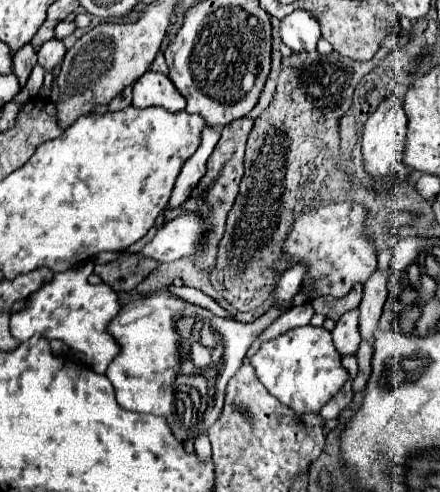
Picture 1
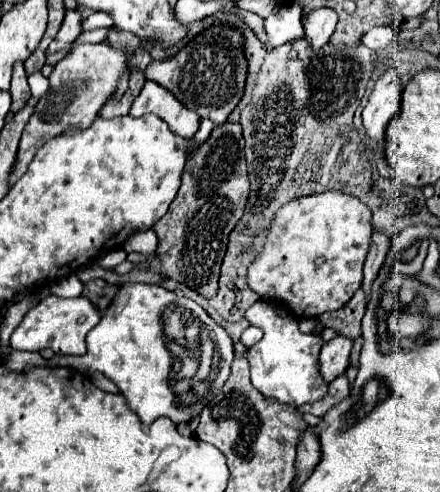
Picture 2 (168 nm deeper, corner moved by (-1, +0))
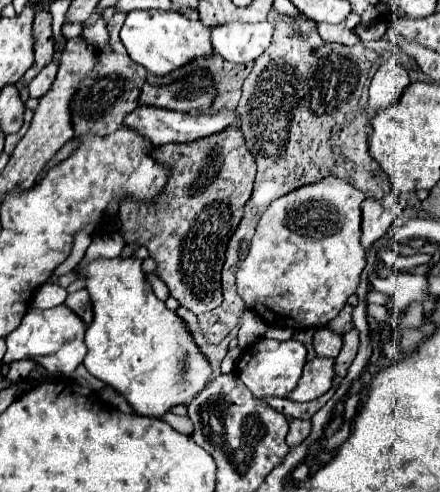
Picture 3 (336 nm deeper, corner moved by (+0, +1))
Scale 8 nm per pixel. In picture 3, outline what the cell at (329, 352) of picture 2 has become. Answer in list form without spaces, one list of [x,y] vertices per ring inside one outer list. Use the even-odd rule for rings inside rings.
[[[314,358],[306,362],[298,386],[286,396],[294,402],[310,402],[330,390],[334,378],[334,360],[332,358]]]

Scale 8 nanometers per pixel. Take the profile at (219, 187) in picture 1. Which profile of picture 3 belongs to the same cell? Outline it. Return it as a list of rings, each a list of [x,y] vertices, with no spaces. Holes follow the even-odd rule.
[[[234,128],[224,130],[222,134],[188,142],[188,144],[154,146],[150,150],[150,156],[162,166],[170,168],[168,182],[154,202],[140,202],[140,200],[120,202],[118,216],[122,220],[122,234],[126,242],[138,242],[148,248],[150,258],[154,258],[158,264],[156,274],[164,280],[164,284],[170,290],[170,296],[176,298],[180,306],[188,308],[196,316],[210,312],[222,302],[220,270],[224,264],[224,252],[226,252],[230,236],[234,234],[242,218],[244,202],[252,194],[252,184],[256,176],[256,160],[246,148],[242,132]]]

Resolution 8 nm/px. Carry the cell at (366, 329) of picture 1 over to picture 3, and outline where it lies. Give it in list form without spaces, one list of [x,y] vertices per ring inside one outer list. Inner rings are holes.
[[[366,198],[362,204],[362,246],[368,250],[374,240],[386,234],[394,216],[378,200]]]

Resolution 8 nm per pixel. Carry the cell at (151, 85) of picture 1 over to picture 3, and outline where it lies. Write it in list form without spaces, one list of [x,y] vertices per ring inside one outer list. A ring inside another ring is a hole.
[[[138,106],[132,114],[124,118],[124,126],[138,132],[140,136],[148,138],[154,146],[164,146],[170,142],[194,142],[198,138],[206,138],[210,134],[224,132],[230,126],[240,128],[240,116],[234,110],[222,110],[216,114],[204,114],[204,116],[190,116],[184,112],[168,112],[168,110],[156,110],[154,106]]]

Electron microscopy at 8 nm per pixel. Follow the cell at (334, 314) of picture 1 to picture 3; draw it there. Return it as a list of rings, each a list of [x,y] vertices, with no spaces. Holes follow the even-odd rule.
[[[350,296],[348,302],[346,302],[346,306],[342,308],[342,312],[328,324],[328,328],[330,328],[332,332],[336,332],[338,336],[344,336],[346,332],[350,332],[350,330],[354,328],[354,324],[352,324],[352,310],[354,310],[356,304],[358,304],[356,296]]]

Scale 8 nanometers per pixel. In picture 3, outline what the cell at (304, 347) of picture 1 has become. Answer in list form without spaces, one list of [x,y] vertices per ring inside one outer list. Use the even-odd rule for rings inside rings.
[[[258,340],[250,348],[244,350],[240,362],[238,362],[238,378],[246,384],[246,388],[256,396],[256,398],[266,398],[266,396],[286,396],[294,386],[298,384],[298,378],[302,374],[302,368],[306,364],[306,348],[304,344],[296,340]]]

